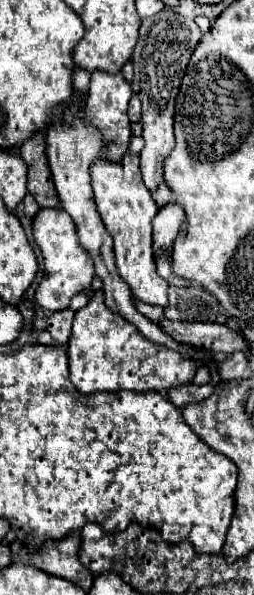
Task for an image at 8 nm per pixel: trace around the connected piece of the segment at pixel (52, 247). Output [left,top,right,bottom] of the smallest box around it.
[33,210,95,310]

